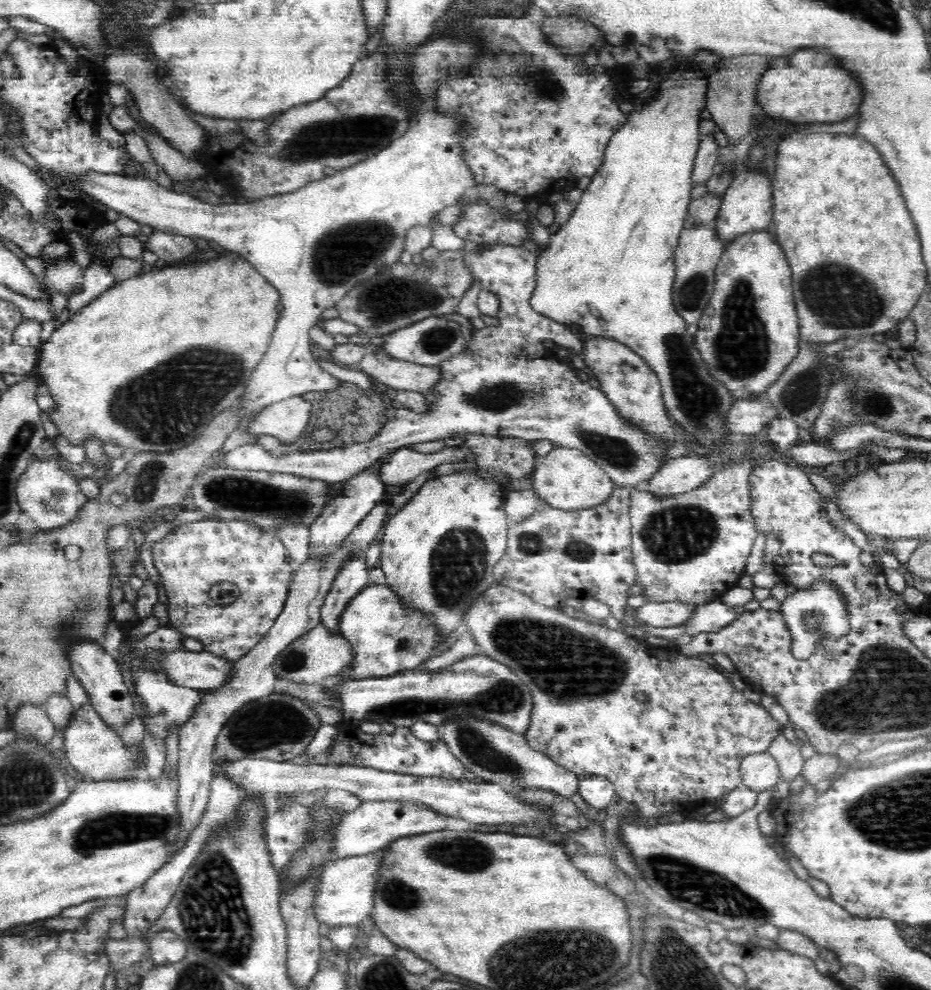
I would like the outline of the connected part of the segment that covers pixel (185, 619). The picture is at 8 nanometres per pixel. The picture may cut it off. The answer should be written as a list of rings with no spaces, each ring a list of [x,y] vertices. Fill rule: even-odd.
[[[202,519],[184,523],[152,546],[152,557],[168,596],[170,626],[186,637],[200,641],[204,651],[225,662],[236,662],[265,638],[285,607],[288,584],[292,584],[292,570],[288,568],[291,559],[280,538],[273,533],[264,534],[259,527],[252,528],[245,520]],[[218,583],[234,584],[238,595],[232,604],[222,606],[215,603],[212,593]]]

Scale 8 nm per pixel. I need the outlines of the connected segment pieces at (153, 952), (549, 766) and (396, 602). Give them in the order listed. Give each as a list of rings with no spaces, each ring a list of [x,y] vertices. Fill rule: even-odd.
[[[164,930],[150,940],[150,958],[156,966],[175,964],[187,955],[184,942],[172,930]]]
[[[462,718],[442,724],[438,728],[438,735],[450,747],[452,754],[464,764],[466,770],[474,772],[478,781],[496,782],[510,792],[513,786],[538,787],[564,797],[570,797],[577,792],[581,777],[556,764],[543,752],[536,752],[523,735],[516,735],[502,726],[479,722],[473,718]]]
[[[369,584],[362,588],[341,614],[339,632],[350,646],[350,667],[337,679],[388,678],[410,670],[426,659],[450,648],[450,635],[444,633],[432,613],[406,605],[388,585]]]

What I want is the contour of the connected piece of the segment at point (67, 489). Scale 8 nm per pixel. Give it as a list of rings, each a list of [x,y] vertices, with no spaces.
[[[58,453],[52,460],[32,459],[26,472],[18,479],[16,495],[18,505],[41,530],[68,526],[78,518],[80,509],[89,500],[80,489],[78,480],[62,467],[64,458]]]

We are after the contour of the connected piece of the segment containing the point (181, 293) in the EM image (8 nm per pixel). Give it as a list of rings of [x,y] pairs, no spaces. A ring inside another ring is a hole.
[[[232,251],[206,264],[194,264],[182,268],[166,266],[155,271],[146,269],[140,274],[120,281],[81,308],[75,315],[71,315],[37,348],[40,354],[35,366],[36,374],[40,378],[43,391],[56,403],[56,409],[47,415],[52,424],[57,426],[59,436],[68,440],[70,444],[81,447],[87,438],[97,438],[103,445],[118,444],[124,449],[134,449],[137,453],[172,453],[189,446],[202,434],[215,416],[238,403],[244,387],[250,380],[250,375],[263,359],[272,340],[273,330],[277,326],[277,320],[280,319],[278,310],[280,301],[281,293],[278,289],[274,288],[274,285],[270,284],[269,280],[266,280],[266,277],[262,276],[246,259],[240,258],[238,253]]]

